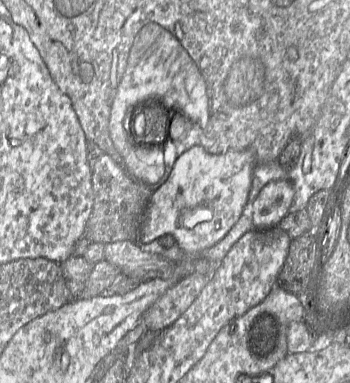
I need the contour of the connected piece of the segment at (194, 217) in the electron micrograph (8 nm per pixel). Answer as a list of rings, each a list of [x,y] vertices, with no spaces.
[[[199,145],[191,147],[189,150],[187,150],[181,156],[179,156],[179,158],[174,163],[170,173],[168,174],[166,180],[158,187],[154,187],[154,190],[152,192],[152,195],[150,197],[149,203],[144,212],[144,216],[141,222],[138,243],[150,243],[152,241],[158,240],[160,237],[164,235],[169,234],[176,239],[177,244],[183,250],[187,258],[199,257],[199,255],[204,250],[214,246],[216,243],[222,240],[241,217],[244,208],[248,202],[248,195],[252,184],[253,170],[256,164],[256,157],[252,151],[228,151],[224,154],[214,155],[208,153],[203,147]]]

